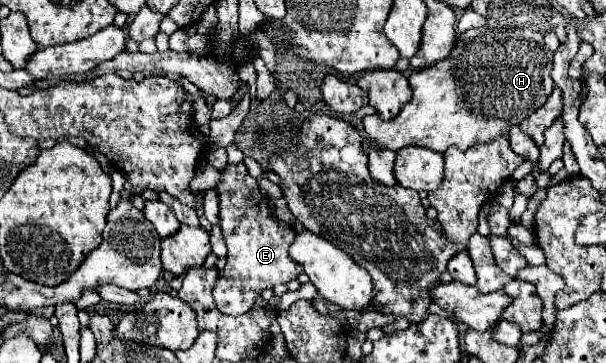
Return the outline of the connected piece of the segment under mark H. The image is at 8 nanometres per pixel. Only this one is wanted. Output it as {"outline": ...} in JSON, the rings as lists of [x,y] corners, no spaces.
{"outline":[[[472,28],[458,34],[446,58],[408,76],[414,96],[398,116],[382,120],[374,112],[362,118],[362,130],[368,146],[376,150],[396,152],[404,146],[426,146],[434,152],[446,152],[450,146],[468,150],[498,136],[508,136],[510,126],[536,112],[554,90],[550,72],[552,52],[538,32]]]}

